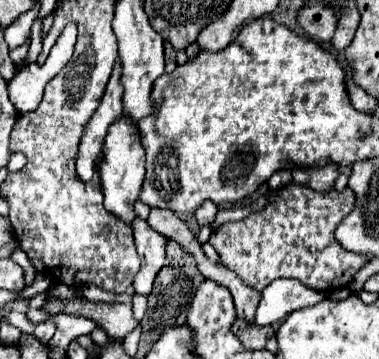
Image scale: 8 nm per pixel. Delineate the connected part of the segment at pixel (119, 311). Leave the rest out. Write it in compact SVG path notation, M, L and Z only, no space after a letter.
M80 302L80 304L56 304L56 308L48 308L50 314L76 314L86 316L98 322L100 328L108 332L110 338L124 340L134 328L138 328L138 320L132 316L132 304L96 304L96 302Z

